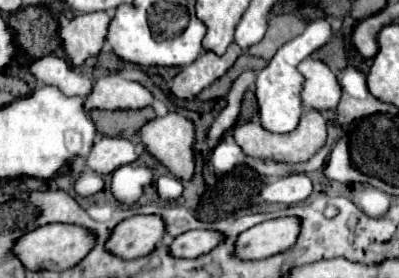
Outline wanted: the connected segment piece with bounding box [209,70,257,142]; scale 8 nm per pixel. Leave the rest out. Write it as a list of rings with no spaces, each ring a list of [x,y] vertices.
[[[249,70],[249,72],[243,72],[231,86],[229,94],[227,94],[227,106],[225,110],[221,110],[221,114],[217,116],[217,120],[213,122],[211,130],[209,130],[209,140],[211,142],[217,142],[221,140],[221,136],[231,130],[241,114],[241,100],[243,100],[243,94],[245,90],[249,88],[249,84],[255,82],[255,70]]]

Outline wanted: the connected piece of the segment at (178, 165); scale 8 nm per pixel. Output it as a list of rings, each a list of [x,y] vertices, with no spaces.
[[[177,112],[155,118],[141,128],[147,150],[177,178],[191,180],[195,170],[195,124]]]

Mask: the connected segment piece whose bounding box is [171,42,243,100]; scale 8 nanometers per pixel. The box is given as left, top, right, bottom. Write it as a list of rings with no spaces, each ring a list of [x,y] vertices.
[[[235,42],[227,48],[227,52],[223,56],[217,56],[215,52],[203,52],[193,64],[185,66],[173,78],[171,92],[177,98],[185,98],[185,100],[195,98],[201,90],[205,90],[215,80],[219,80],[235,64],[235,60],[241,56],[241,52],[243,50],[239,50],[239,46],[235,46]]]

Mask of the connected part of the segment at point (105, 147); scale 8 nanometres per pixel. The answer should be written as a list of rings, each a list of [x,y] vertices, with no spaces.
[[[101,136],[93,144],[93,150],[87,158],[87,166],[99,174],[111,174],[117,168],[137,160],[135,144],[125,138],[107,138]]]

